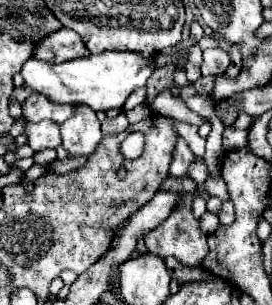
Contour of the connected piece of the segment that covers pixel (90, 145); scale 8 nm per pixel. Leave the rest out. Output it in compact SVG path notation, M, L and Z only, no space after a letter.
M74 106L74 116L68 118L62 126L62 140L64 148L70 150L72 156L90 156L98 142L102 140L100 122L96 118L96 112L88 106Z

